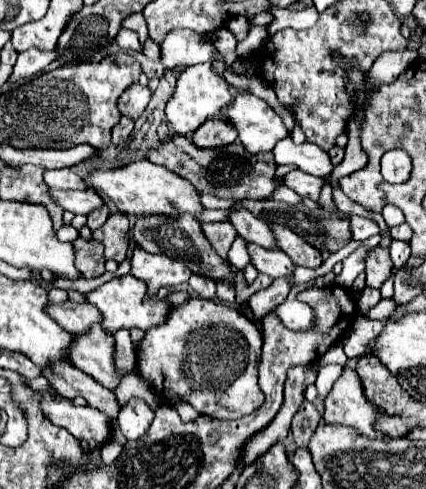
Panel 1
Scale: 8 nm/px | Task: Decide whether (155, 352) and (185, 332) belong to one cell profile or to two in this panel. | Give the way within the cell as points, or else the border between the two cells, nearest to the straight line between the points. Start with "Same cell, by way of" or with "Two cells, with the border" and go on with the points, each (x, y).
Same cell, by way of (169, 337)

